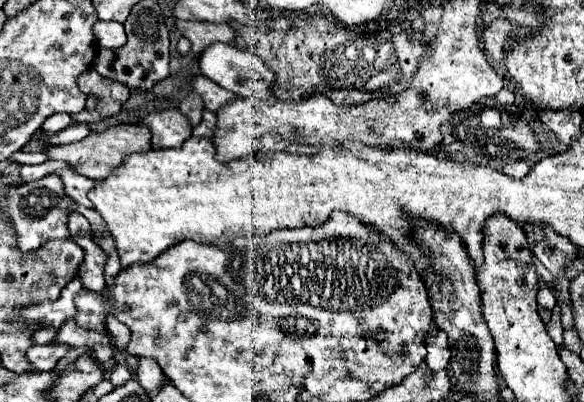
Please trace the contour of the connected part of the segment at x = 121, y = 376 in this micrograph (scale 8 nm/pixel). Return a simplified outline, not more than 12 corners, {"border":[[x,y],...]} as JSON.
{"border":[[120,364],[111,371],[110,380],[115,386],[125,384],[129,370]]}

